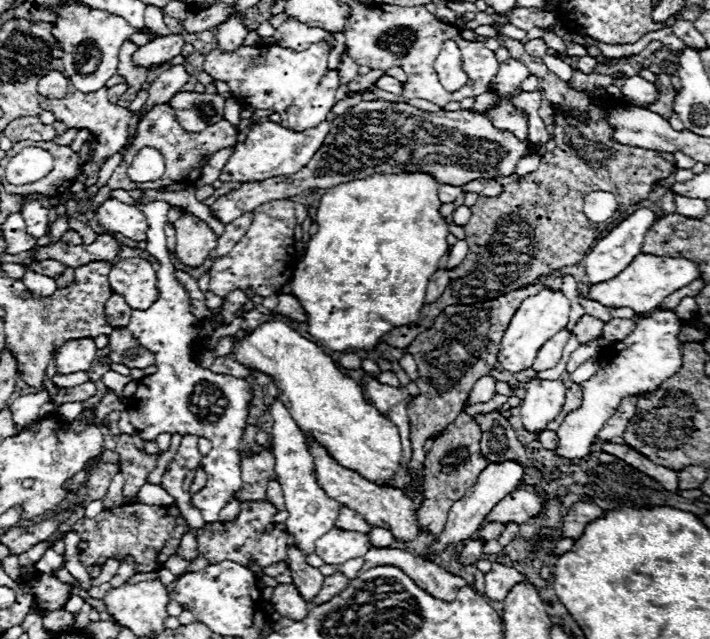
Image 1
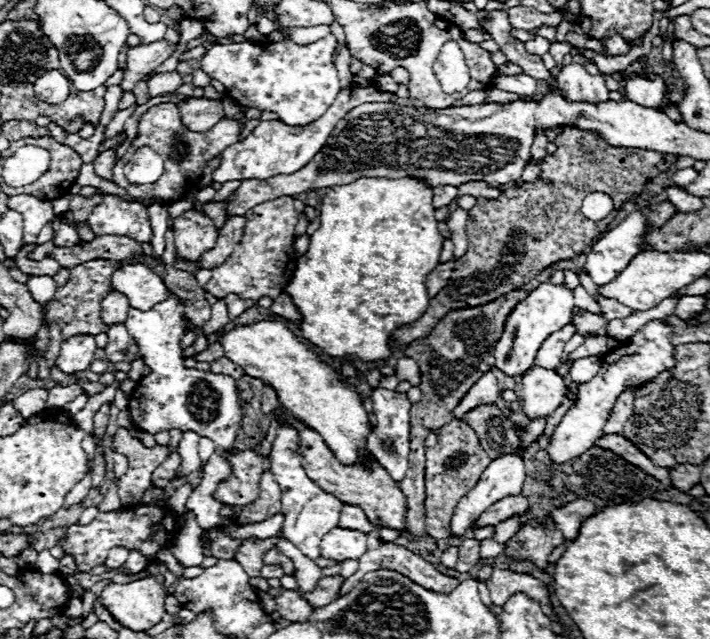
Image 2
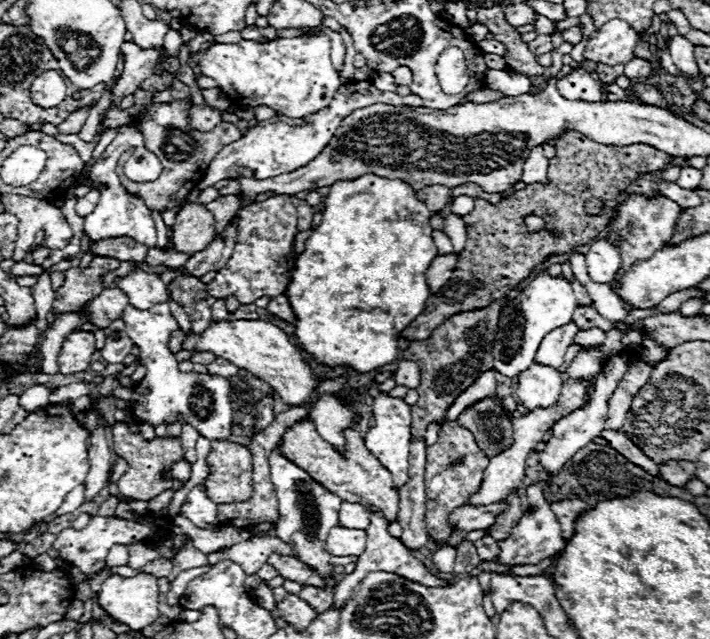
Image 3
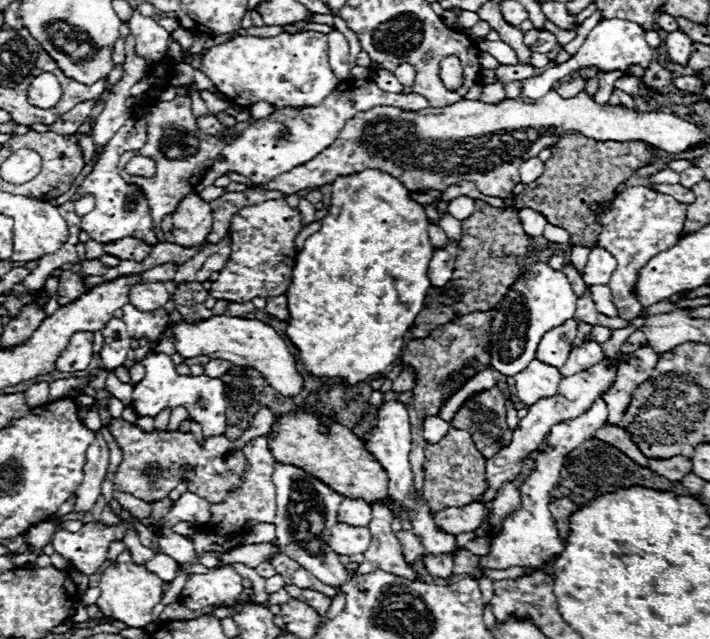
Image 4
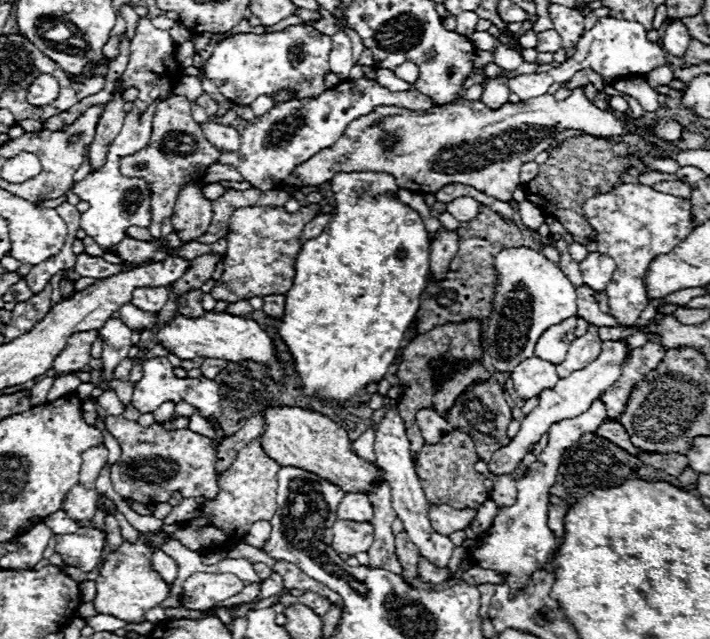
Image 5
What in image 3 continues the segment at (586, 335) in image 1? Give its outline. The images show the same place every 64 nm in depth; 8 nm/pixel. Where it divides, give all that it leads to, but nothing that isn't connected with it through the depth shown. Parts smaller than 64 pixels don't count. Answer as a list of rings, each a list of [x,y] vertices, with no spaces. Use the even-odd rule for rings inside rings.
[[[580,304],[580,306],[574,310],[572,322],[578,324],[580,330],[588,330],[588,328],[592,328],[592,326],[598,326],[598,328],[602,328],[604,332],[608,332],[610,328],[614,328],[614,322],[602,318],[602,316],[596,312],[594,306],[584,306],[584,304]]]

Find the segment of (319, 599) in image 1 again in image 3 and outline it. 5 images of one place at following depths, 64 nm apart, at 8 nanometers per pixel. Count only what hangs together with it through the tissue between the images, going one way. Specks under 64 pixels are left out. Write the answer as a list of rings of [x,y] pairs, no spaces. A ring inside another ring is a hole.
[[[334,580],[326,582],[330,586],[330,590],[322,590],[322,588],[302,588],[300,598],[306,600],[318,614],[326,612],[332,606],[332,588],[336,586]]]

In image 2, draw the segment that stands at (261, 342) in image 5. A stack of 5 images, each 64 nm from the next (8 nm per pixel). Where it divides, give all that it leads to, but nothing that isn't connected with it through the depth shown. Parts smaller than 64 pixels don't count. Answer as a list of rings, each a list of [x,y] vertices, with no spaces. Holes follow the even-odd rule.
[[[256,322],[256,324],[238,324],[216,340],[224,356],[234,364],[242,366],[248,376],[260,378],[270,384],[280,404],[294,412],[306,426],[314,428],[328,448],[342,460],[342,464],[352,464],[358,458],[356,448],[366,448],[366,438],[372,432],[368,424],[368,414],[358,400],[354,386],[342,382],[338,374],[320,362],[316,350],[308,350],[298,338],[280,322]]]

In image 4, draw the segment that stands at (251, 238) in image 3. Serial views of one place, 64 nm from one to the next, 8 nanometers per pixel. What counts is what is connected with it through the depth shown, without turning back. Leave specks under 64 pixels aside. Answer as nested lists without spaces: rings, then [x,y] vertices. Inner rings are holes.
[[[268,200],[266,204],[256,204],[250,208],[242,208],[234,214],[234,220],[230,224],[230,258],[226,266],[220,270],[220,278],[212,282],[210,296],[216,300],[228,300],[228,302],[250,302],[256,296],[268,298],[268,296],[280,296],[286,294],[290,282],[292,282],[292,268],[294,258],[298,254],[296,250],[296,236],[302,230],[302,214],[286,204],[286,200]]]

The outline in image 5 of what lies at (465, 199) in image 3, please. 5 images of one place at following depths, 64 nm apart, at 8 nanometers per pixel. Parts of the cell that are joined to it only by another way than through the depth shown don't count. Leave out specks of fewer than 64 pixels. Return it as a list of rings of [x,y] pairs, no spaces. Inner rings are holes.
[[[456,198],[446,204],[446,212],[450,212],[458,222],[474,220],[480,212],[480,202],[476,202],[474,198]]]

